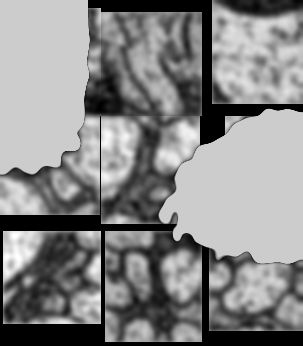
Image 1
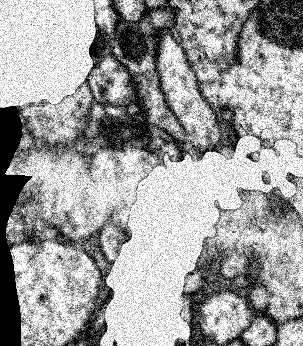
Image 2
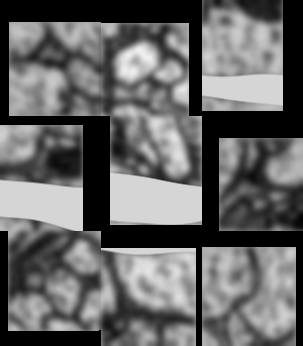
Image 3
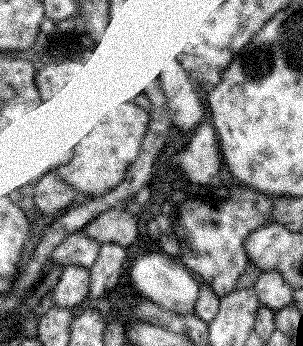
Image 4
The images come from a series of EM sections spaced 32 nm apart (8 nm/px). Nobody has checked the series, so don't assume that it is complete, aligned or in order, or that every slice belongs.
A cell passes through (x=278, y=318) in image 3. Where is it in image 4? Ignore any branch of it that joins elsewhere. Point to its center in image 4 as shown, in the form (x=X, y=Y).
(x=110, y=129)

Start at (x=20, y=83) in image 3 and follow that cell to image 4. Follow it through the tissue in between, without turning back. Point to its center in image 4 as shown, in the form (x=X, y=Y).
(x=234, y=320)

